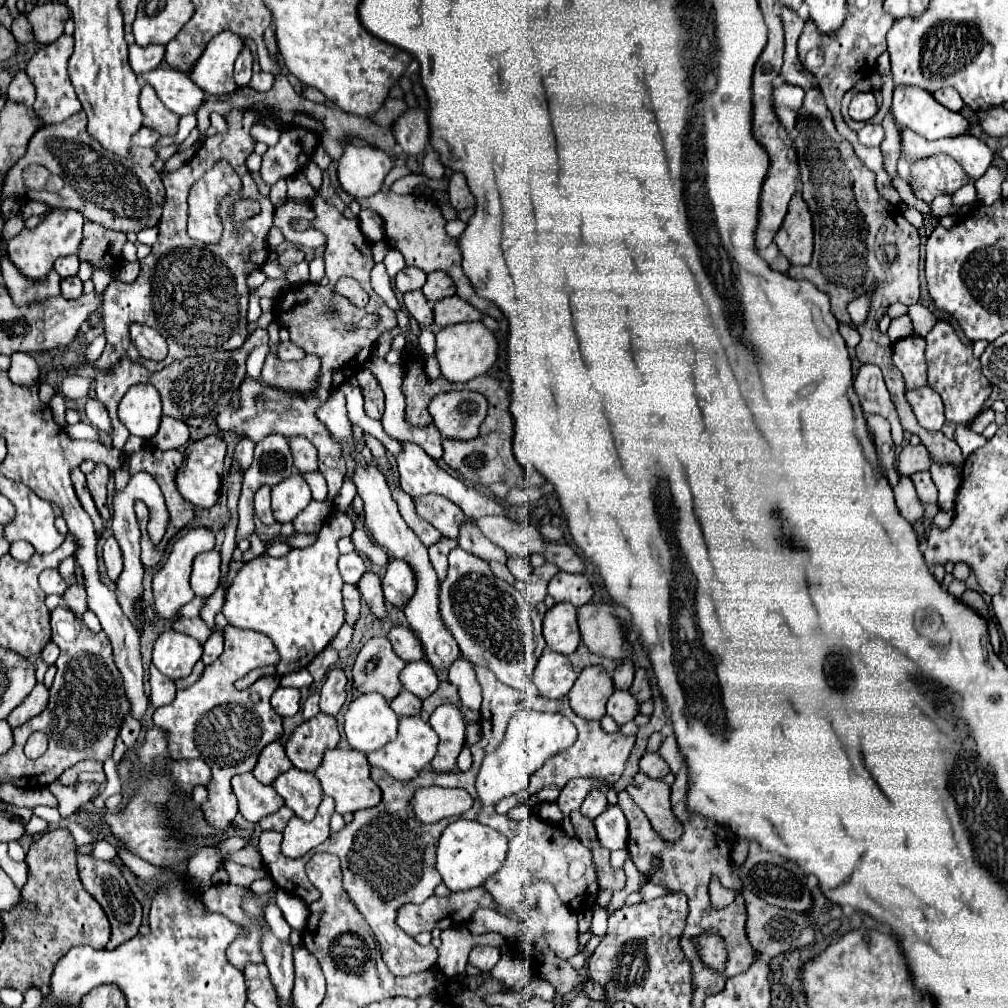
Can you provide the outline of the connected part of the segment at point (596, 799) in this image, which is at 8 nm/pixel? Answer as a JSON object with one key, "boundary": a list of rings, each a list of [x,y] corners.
{"boundary":[[[597,787],[591,789],[591,793],[585,797],[583,805],[581,805],[581,813],[589,819],[595,819],[599,817],[603,811],[605,811],[605,805],[607,805],[607,797],[603,791],[599,791]]]}

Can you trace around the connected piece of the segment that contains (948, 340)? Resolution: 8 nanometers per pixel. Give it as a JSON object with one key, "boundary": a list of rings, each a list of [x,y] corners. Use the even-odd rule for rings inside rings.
{"boundary":[[[937,321],[925,337],[927,341],[927,365],[929,365],[929,387],[937,391],[945,405],[945,419],[957,425],[969,425],[983,410],[983,403],[991,395],[991,385],[981,373],[979,359],[973,357],[971,347],[965,347],[953,327],[947,321]],[[949,405],[953,407],[949,413]]]}

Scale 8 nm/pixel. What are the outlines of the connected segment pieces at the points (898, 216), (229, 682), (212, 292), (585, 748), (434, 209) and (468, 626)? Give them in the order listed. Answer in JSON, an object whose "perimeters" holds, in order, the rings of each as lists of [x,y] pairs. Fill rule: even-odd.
{"perimeters":[[[[781,7],[781,21],[785,31],[785,57],[783,57],[785,61],[781,67],[781,77],[787,83],[805,89],[805,99],[797,113],[797,125],[795,125],[799,131],[793,137],[793,145],[797,151],[797,167],[803,185],[801,187],[803,199],[813,215],[813,231],[815,231],[815,253],[811,263],[805,267],[789,267],[787,275],[793,279],[807,279],[819,291],[823,293],[827,291],[833,315],[847,323],[851,321],[847,305],[851,303],[851,299],[855,299],[855,277],[875,277],[877,294],[873,294],[865,323],[857,327],[857,331],[861,333],[861,343],[857,345],[857,361],[861,365],[875,363],[881,367],[885,385],[895,403],[903,429],[921,437],[921,443],[929,449],[931,459],[935,459],[937,463],[951,463],[955,467],[961,467],[963,457],[959,445],[953,439],[945,437],[941,431],[927,431],[917,423],[909,403],[905,403],[905,383],[901,379],[901,373],[893,365],[891,359],[893,349],[889,337],[883,335],[877,327],[879,319],[886,314],[887,307],[892,303],[901,302],[903,305],[911,306],[919,301],[919,233],[903,217],[899,207],[885,203],[877,195],[877,187],[873,187],[873,173],[865,169],[865,165],[857,159],[853,147],[837,133],[833,117],[825,107],[825,99],[817,87],[817,79],[803,69],[797,57],[797,39],[801,35],[805,21],[799,17],[797,11],[789,7]],[[887,243],[893,243],[897,247],[895,261],[887,259],[885,253]]],[[[227,625],[221,631],[225,641],[225,651],[221,657],[205,667],[201,679],[195,685],[177,691],[169,705],[157,707],[153,713],[153,723],[167,733],[167,749],[173,759],[203,759],[209,765],[209,795],[201,805],[201,811],[217,839],[231,829],[237,815],[237,797],[233,795],[231,779],[251,771],[265,745],[281,739],[283,735],[283,717],[277,715],[269,703],[273,691],[279,687],[279,679],[261,677],[245,691],[237,691],[233,685],[249,671],[277,663],[279,655],[273,647],[273,641],[263,633],[233,625]]],[[[231,109],[225,115],[227,131],[209,137],[201,149],[187,161],[183,167],[167,173],[163,177],[163,185],[167,189],[163,217],[159,221],[159,237],[153,245],[153,251],[141,259],[141,273],[135,283],[127,285],[121,279],[113,279],[103,293],[103,335],[107,339],[107,347],[99,361],[97,369],[105,369],[117,363],[121,355],[129,355],[133,361],[141,363],[149,371],[161,371],[173,361],[181,361],[191,355],[203,355],[213,351],[235,351],[247,339],[247,275],[253,269],[259,269],[269,257],[267,235],[273,225],[273,205],[269,197],[263,197],[245,165],[247,157],[253,153],[255,139],[251,137],[251,127],[259,119],[255,109]],[[217,159],[229,159],[233,169],[237,171],[243,187],[241,195],[225,197],[219,206],[219,216],[223,221],[221,241],[213,245],[197,243],[187,235],[187,195],[189,187],[209,169]],[[243,197],[257,199],[261,203],[261,213],[255,215],[249,223],[245,223],[245,231],[239,237],[233,235],[233,225],[229,223],[229,207]],[[139,321],[155,327],[169,343],[169,355],[161,363],[153,363],[143,359],[129,339],[129,323]]],[[[566,695],[561,699],[548,699],[548,700],[559,700],[557,701],[556,713],[565,715],[579,731],[577,735],[577,741],[565,749],[563,753],[557,753],[555,757],[551,757],[549,761],[545,761],[545,765],[541,769],[537,769],[531,777],[531,783],[529,783],[529,789],[527,793],[523,791],[525,797],[509,797],[505,801],[501,801],[497,805],[497,813],[505,815],[509,809],[517,807],[517,805],[525,805],[523,799],[531,799],[535,803],[541,803],[541,801],[557,801],[559,797],[559,791],[565,787],[565,783],[573,777],[587,777],[587,775],[601,775],[601,777],[607,777],[609,781],[617,781],[621,777],[621,773],[625,771],[625,761],[629,759],[629,753],[631,753],[631,747],[635,745],[635,735],[623,735],[623,733],[617,733],[617,747],[613,747],[613,733],[605,733],[601,729],[601,723],[599,721],[585,721],[581,719],[579,715],[573,713],[573,709],[569,707],[569,701],[567,701]],[[563,713],[563,714],[562,714]]],[[[379,191],[377,195],[373,195],[369,199],[361,199],[359,203],[361,203],[363,209],[371,207],[373,211],[377,211],[383,217],[387,243],[403,253],[407,265],[419,267],[425,273],[445,271],[455,281],[457,295],[461,295],[461,299],[469,301],[473,307],[481,309],[483,313],[491,313],[497,321],[503,319],[503,313],[499,311],[499,307],[495,303],[491,307],[491,301],[487,301],[487,299],[483,299],[483,297],[479,297],[475,293],[473,285],[469,283],[469,279],[467,279],[467,275],[463,273],[463,267],[461,267],[459,241],[457,241],[457,249],[455,249],[455,237],[447,235],[447,231],[445,231],[445,223],[447,221],[443,219],[441,209],[431,199],[425,199],[421,195],[413,195],[413,193],[409,193],[409,195],[397,195],[393,191]]],[[[455,547],[449,553],[449,573],[447,579],[441,583],[439,601],[445,625],[453,633],[461,653],[471,663],[487,665],[501,683],[513,689],[539,695],[529,675],[545,649],[545,639],[543,635],[535,635],[531,607],[513,585],[495,577],[493,571],[489,569],[489,563],[483,561],[481,557],[467,553],[461,547]]]]}

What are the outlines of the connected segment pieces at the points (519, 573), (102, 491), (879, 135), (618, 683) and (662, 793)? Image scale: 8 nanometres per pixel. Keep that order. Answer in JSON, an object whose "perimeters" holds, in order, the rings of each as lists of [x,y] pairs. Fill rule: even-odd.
{"perimeters":[[[[509,557],[509,559],[507,559],[507,567],[509,567],[511,573],[515,575],[515,579],[519,579],[519,581],[529,579],[529,575],[531,575],[531,571],[533,571],[533,567],[529,567],[527,559],[513,559],[513,557]]],[[[97,463],[97,467],[91,473],[87,473],[87,485],[89,485],[91,497],[97,505],[97,511],[103,521],[107,521],[111,517],[111,511],[107,507],[107,483],[109,483],[109,469],[107,469],[107,465]]],[[[865,123],[865,127],[859,131],[859,141],[867,147],[877,147],[883,141],[883,127],[877,123]]],[[[631,661],[627,663],[619,663],[619,667],[615,669],[613,673],[613,683],[617,689],[629,689],[631,683],[633,683],[633,677],[635,677],[635,667]]],[[[637,773],[633,783],[627,787],[627,793],[633,801],[645,811],[653,829],[667,841],[675,841],[683,833],[683,825],[673,813],[671,807],[671,787],[665,781],[657,781],[647,777],[645,773]]]]}

